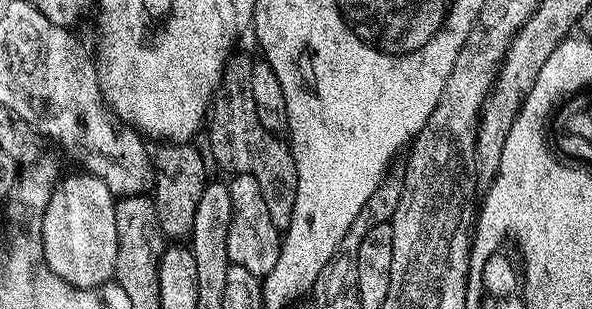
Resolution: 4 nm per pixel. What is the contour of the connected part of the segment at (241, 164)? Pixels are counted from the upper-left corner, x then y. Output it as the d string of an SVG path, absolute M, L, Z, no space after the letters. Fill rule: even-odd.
M238 52L226 62L222 84L218 87L217 96L208 113L209 156L214 156L224 168L231 168L234 173L252 175L256 183L260 183L260 191L264 191L264 203L268 203L268 215L272 215L272 223L288 227L294 218L294 204L298 194L298 162L291 146L281 136L266 130L264 123L260 123L250 82L254 64L248 54Z

